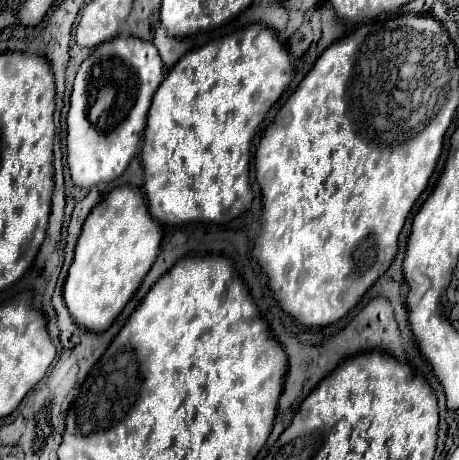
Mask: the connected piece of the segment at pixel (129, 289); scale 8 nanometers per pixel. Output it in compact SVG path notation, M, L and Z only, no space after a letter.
M131 185L113 189L89 213L75 247L75 259L63 287L63 299L73 321L95 333L109 329L155 263L159 245L161 227L147 213L143 193Z

